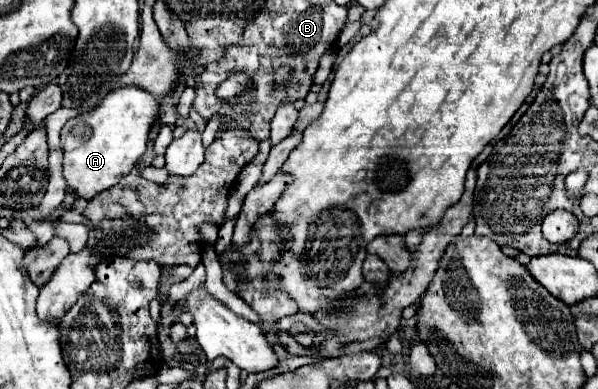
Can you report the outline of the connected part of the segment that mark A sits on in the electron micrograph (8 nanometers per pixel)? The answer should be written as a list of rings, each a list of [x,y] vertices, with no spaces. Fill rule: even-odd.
[[[123,87],[107,93],[101,105],[93,111],[69,119],[61,129],[61,149],[65,155],[63,177],[67,189],[75,191],[75,195],[85,201],[91,201],[97,193],[117,185],[145,153],[149,129],[159,117],[159,111],[161,103],[155,95],[139,87]]]

